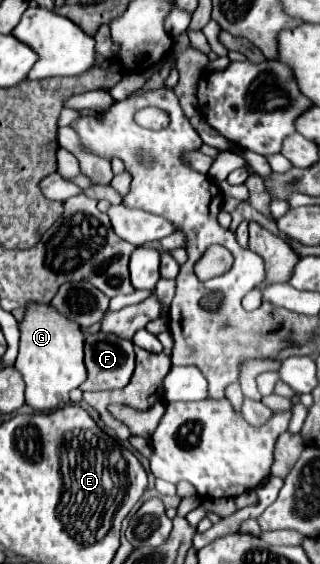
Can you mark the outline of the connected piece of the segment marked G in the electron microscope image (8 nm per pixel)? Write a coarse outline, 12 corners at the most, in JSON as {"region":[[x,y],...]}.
{"region":[[26,304],[16,368],[26,404],[54,410],[86,380],[84,334]]}

